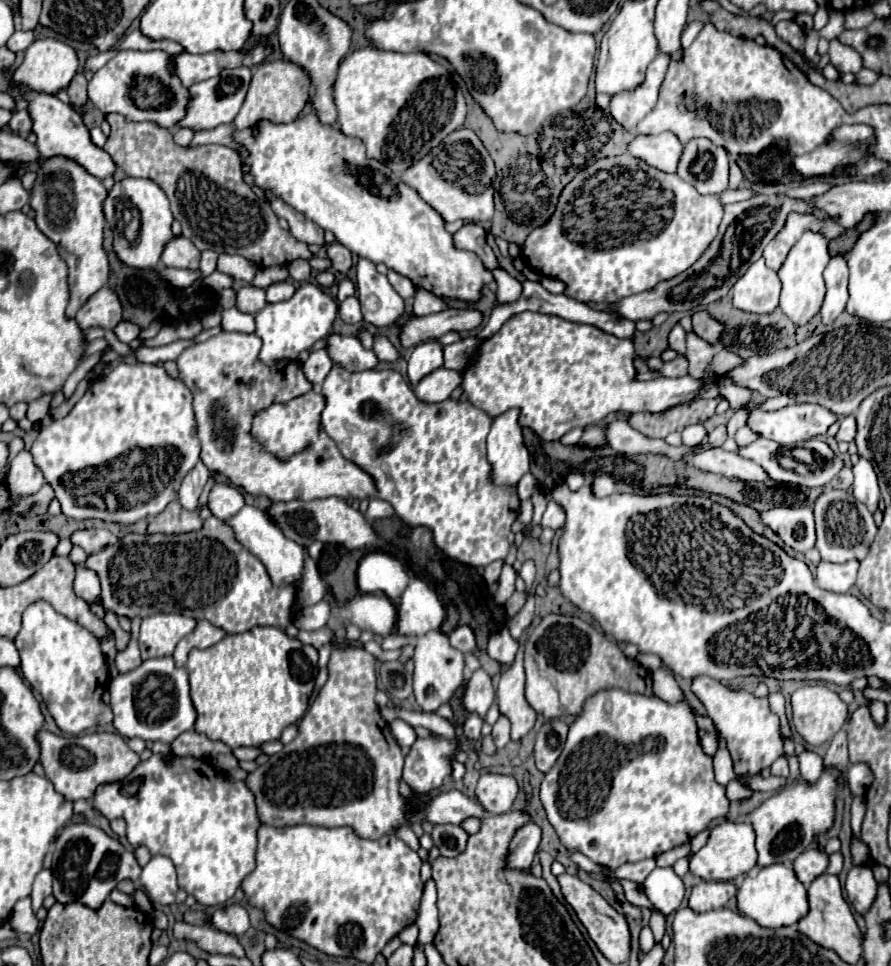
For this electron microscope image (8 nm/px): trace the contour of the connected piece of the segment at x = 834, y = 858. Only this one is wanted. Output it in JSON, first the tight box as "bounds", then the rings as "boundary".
{"bounds":[825,852,844,875],"boundary":[[[841,852],[829,856],[829,865],[825,871],[827,874],[838,875],[843,869],[844,858]]]}

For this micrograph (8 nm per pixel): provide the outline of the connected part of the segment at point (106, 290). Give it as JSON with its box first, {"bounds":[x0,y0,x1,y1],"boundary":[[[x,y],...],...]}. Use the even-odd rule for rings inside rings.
{"bounds":[76,287,122,329],"boundary":[[[102,287],[76,313],[76,321],[82,329],[90,329],[90,327],[112,329],[112,327],[116,327],[122,321],[122,305],[120,305],[116,293],[112,293],[110,287]]]}

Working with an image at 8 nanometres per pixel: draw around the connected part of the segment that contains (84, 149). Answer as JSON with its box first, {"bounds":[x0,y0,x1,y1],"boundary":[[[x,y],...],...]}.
{"bounds":[8,85,116,179],"boundary":[[[10,85],[8,95],[14,101],[28,101],[28,113],[32,117],[32,133],[38,137],[36,147],[40,149],[42,157],[46,157],[46,159],[50,159],[50,157],[72,159],[78,165],[82,165],[90,175],[94,175],[98,179],[104,179],[104,177],[114,173],[114,169],[116,169],[114,161],[110,159],[110,155],[104,149],[92,145],[90,133],[88,133],[86,125],[82,123],[82,117],[70,105],[62,103],[56,95],[34,91],[26,85]]]}

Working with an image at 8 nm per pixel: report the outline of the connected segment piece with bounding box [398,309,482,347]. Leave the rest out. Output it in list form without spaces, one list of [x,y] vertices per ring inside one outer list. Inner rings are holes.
[[[450,309],[426,317],[410,317],[400,325],[398,337],[402,347],[416,347],[428,339],[438,339],[448,331],[472,331],[482,321],[474,309]]]

